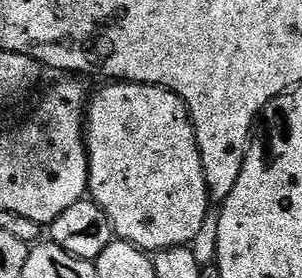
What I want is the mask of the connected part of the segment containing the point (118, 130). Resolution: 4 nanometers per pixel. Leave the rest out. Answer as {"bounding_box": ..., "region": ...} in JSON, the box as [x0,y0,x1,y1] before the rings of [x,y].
{"bounding_box":[85,81,209,252],"region":[[[112,81],[99,95],[90,99],[85,115],[85,141],[87,143],[87,189],[90,201],[99,205],[109,216],[111,228],[116,239],[132,242],[138,250],[144,252],[158,252],[168,250],[174,246],[191,246],[205,220],[209,217],[209,195],[207,181],[203,171],[201,152],[197,144],[195,129],[191,123],[191,114],[187,111],[186,104],[175,93],[163,86],[147,86],[143,82]]]}

